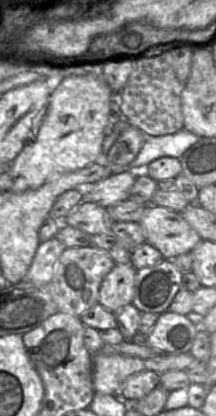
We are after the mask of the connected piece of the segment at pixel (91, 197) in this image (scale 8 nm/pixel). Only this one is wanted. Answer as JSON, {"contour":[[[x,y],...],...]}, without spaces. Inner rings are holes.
{"contour":[[[129,171],[112,174],[90,187],[84,189],[84,200],[108,208],[129,199],[130,191],[136,177]]]}

